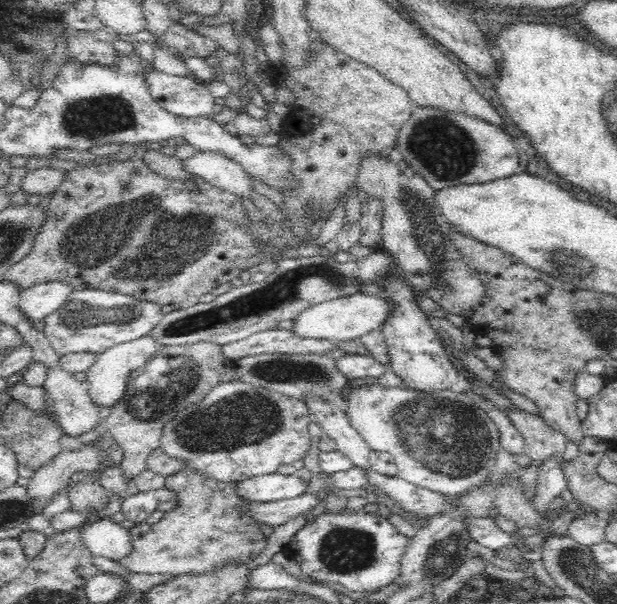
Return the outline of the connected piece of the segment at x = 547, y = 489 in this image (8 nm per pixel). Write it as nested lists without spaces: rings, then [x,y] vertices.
[[[546,460],[538,463],[539,478],[533,497],[533,509],[537,512],[546,512],[549,501],[559,496],[566,489],[564,471],[558,468],[558,463],[563,460]]]

